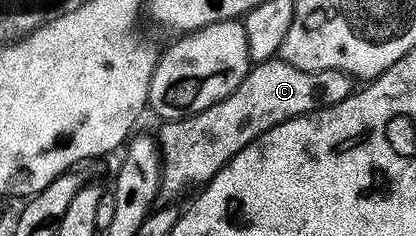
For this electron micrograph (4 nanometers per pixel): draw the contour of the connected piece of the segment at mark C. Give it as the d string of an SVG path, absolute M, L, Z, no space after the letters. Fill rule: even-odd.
M279 56L256 63L239 88L223 100L211 104L198 114L174 118L160 123L161 135L155 141L161 152L161 183L156 205L172 206L181 190L195 182L210 182L251 140L267 132L275 124L312 114L318 108L331 108L352 94L355 89L350 75L341 70L300 70Z

